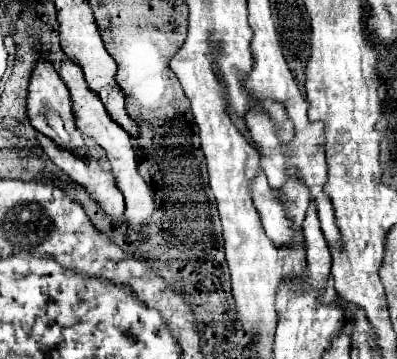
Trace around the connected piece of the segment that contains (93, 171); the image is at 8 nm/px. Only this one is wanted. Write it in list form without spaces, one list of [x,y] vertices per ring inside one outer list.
[[[39,134],[39,142],[47,156],[79,186],[83,186],[89,196],[97,202],[101,212],[105,216],[111,216],[113,220],[119,220],[125,212],[125,202],[121,190],[115,186],[115,178],[111,178],[109,172],[105,172],[97,160],[83,162],[81,158],[75,158],[75,154],[59,150],[51,140],[47,140],[43,134]]]

